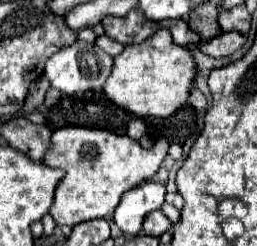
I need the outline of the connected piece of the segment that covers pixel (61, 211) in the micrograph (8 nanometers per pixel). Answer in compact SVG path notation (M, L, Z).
M63 127L53 133L51 149L47 151L43 163L51 167L63 167L67 175L59 181L55 189L55 201L51 205L51 215L59 225L75 225L89 219L107 217L119 205L121 195L127 189L151 179L163 163L170 144L160 138L151 149L143 149L137 141L127 135L115 135L105 129L91 127Z

